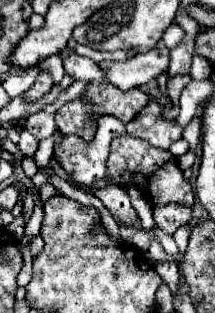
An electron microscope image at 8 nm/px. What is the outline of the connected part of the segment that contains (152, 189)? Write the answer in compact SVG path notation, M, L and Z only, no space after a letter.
M120 137L114 141L110 149L110 161L108 161L108 179L112 183L128 189L128 185L136 185L144 197L156 205L166 205L166 203L184 203L188 207L194 205L194 193L192 185L182 177L182 171L176 165L176 159L170 151L160 151L154 149L150 143L134 137Z

